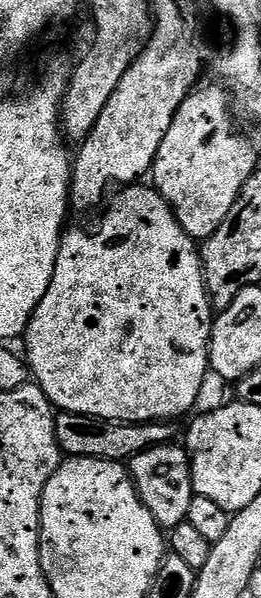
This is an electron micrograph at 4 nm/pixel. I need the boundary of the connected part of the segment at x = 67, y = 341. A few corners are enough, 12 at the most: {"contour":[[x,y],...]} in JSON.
{"contour":[[157,188],[63,235],[24,337],[55,409],[170,422],[212,309]]}

